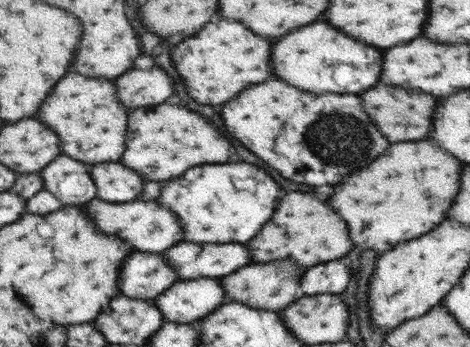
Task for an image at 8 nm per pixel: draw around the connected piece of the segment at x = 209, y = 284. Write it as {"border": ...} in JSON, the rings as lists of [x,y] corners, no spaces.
{"border":[[[198,278],[177,282],[171,286],[165,293],[154,299],[154,304],[165,315],[164,321],[176,323],[195,323],[198,320],[205,319],[210,313],[213,313],[220,305],[226,303],[225,290],[223,284],[218,278]]]}

